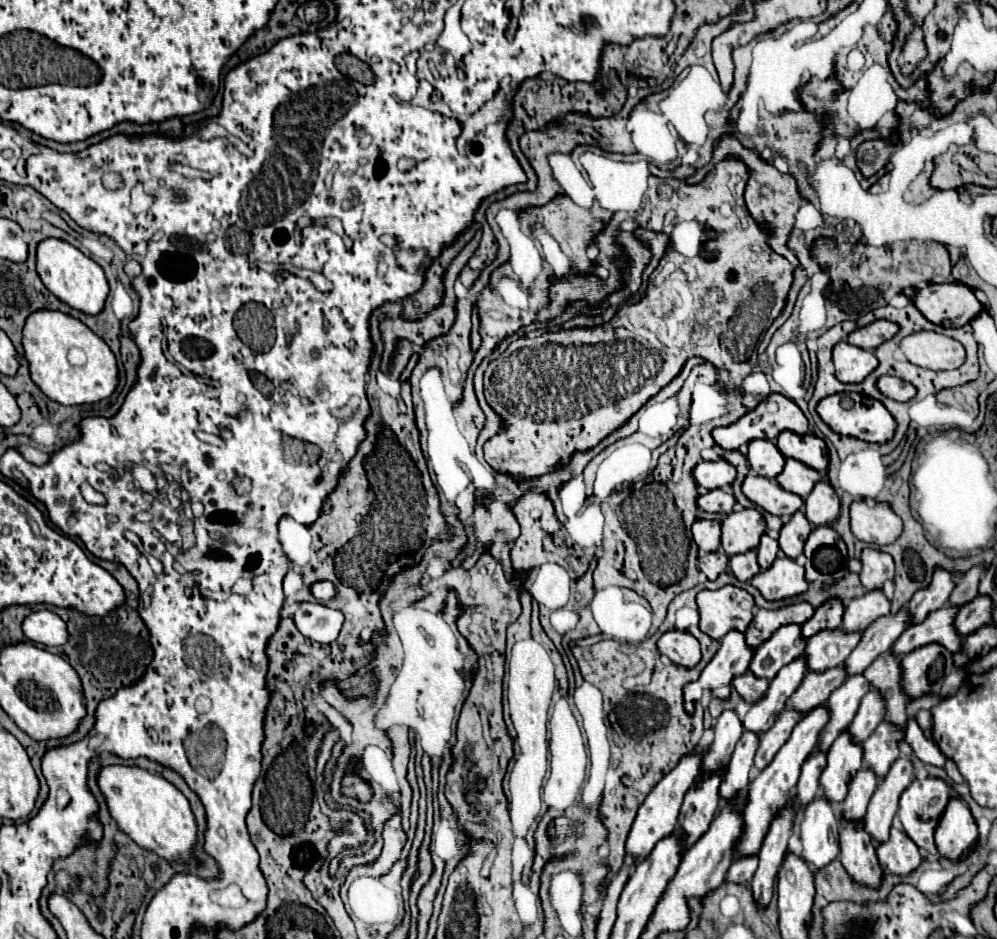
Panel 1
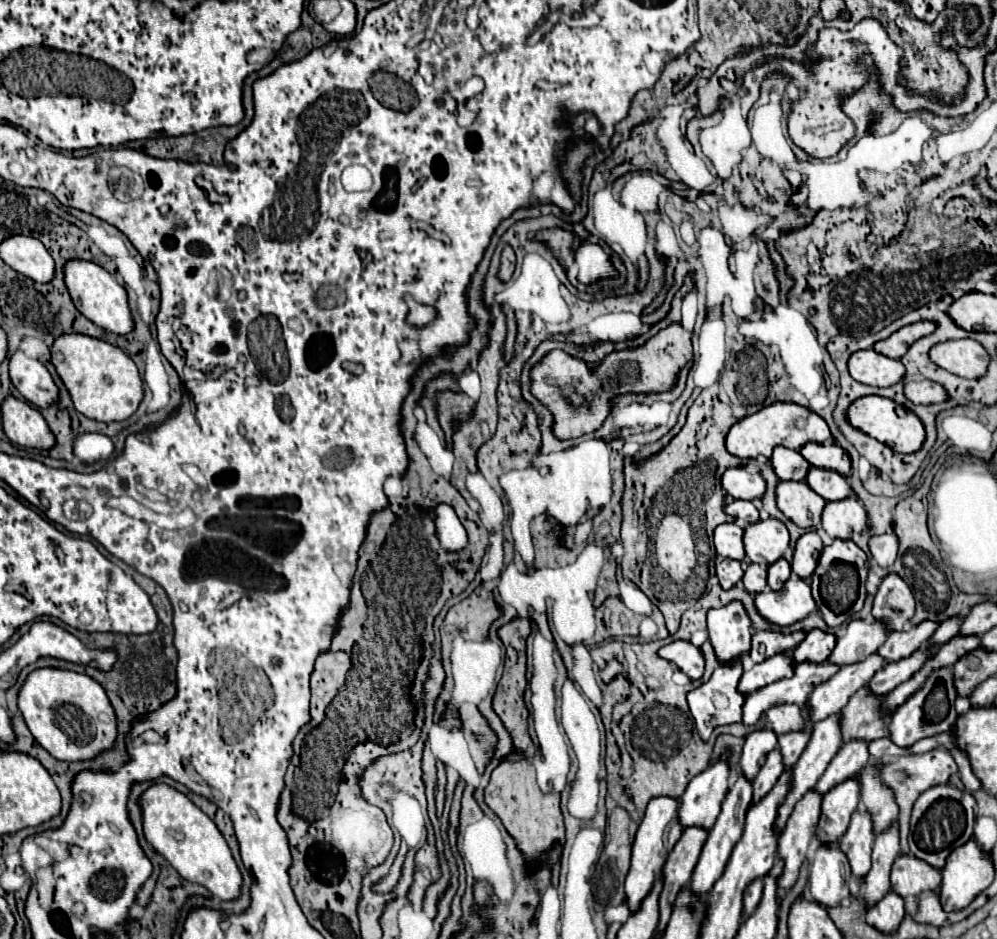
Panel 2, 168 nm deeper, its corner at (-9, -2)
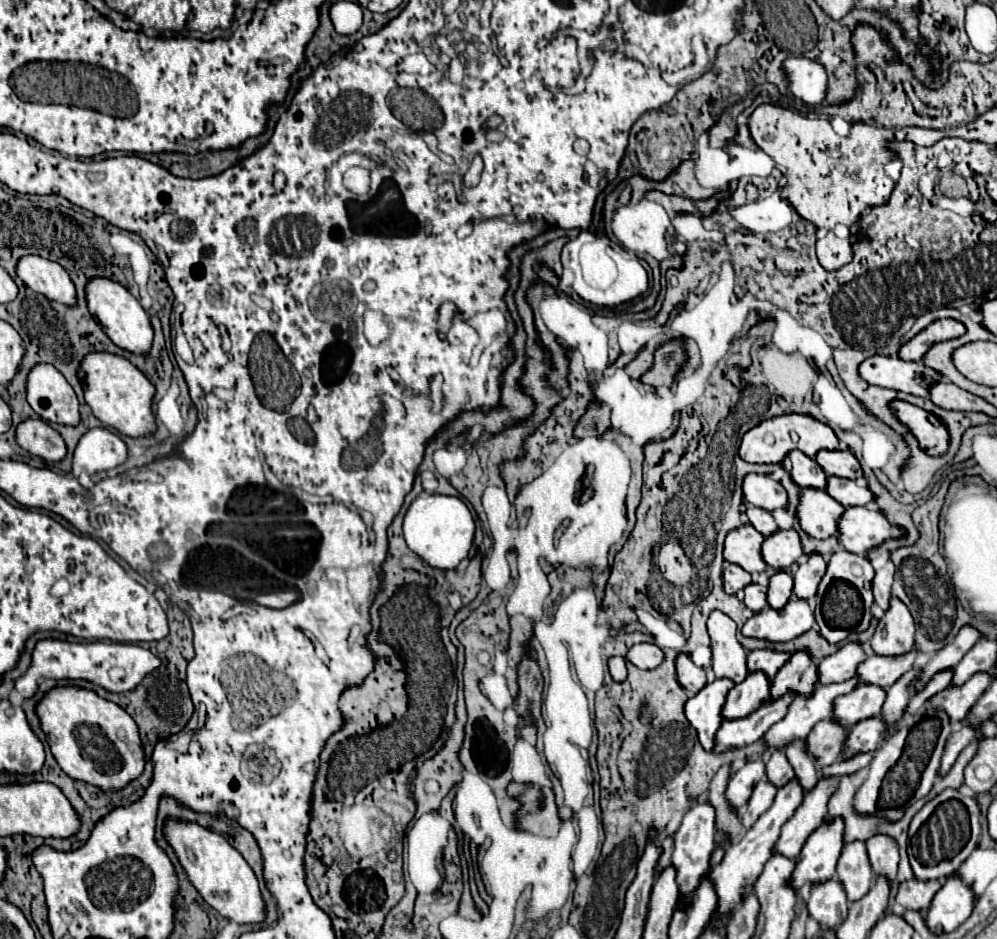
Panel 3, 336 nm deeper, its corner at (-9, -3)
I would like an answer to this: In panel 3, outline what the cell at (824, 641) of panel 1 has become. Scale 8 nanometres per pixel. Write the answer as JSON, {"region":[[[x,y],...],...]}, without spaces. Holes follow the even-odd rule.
{"region":[[[787,691],[779,699],[765,699],[761,707],[757,707],[747,717],[733,719],[733,721],[725,719],[717,731],[715,753],[721,753],[733,747],[743,747],[763,737],[773,723],[781,721],[787,715],[789,703],[795,699],[795,695],[797,695],[795,691]]]}

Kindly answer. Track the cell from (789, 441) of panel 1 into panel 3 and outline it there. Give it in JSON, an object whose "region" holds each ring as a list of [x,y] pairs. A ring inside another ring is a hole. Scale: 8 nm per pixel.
{"region":[[[819,451],[815,455],[815,461],[827,475],[847,477],[847,479],[859,479],[863,475],[859,461],[849,451]]]}

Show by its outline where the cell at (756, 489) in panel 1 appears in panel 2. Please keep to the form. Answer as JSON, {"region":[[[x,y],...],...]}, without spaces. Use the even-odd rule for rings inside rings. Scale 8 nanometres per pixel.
{"region":[[[779,482],[777,486],[779,510],[799,528],[817,528],[821,524],[821,510],[825,508],[825,502],[827,500],[813,492],[807,482]]]}

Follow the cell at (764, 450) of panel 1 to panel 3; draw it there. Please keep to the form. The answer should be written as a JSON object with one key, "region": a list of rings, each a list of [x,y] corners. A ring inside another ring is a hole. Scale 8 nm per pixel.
{"region":[[[789,451],[787,459],[791,461],[791,479],[799,485],[799,487],[815,487],[815,489],[823,489],[825,487],[825,471],[821,471],[821,467],[817,467],[817,463],[807,457],[801,451]]]}

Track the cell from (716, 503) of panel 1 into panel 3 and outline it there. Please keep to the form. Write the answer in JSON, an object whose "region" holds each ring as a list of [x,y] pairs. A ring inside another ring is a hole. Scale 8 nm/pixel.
{"region":[[[749,507],[747,511],[747,517],[749,517],[749,523],[761,533],[761,535],[771,535],[773,531],[777,531],[777,525],[771,517],[769,511],[765,509],[759,509],[759,507]]]}

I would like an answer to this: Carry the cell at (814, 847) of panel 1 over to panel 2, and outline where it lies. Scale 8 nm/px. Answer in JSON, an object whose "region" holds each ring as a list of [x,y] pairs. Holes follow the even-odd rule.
{"region":[[[819,846],[809,876],[813,900],[823,908],[839,906],[843,898],[849,898],[849,874],[849,862],[839,846]]]}

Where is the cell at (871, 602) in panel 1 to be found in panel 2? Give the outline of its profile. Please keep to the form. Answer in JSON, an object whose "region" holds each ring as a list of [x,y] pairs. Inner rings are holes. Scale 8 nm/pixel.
{"region":[[[853,620],[849,622],[845,634],[837,640],[835,650],[829,656],[829,662],[837,666],[849,666],[853,662],[861,662],[869,654],[877,652],[877,648],[885,642],[885,638],[887,638],[887,628],[883,622]]]}

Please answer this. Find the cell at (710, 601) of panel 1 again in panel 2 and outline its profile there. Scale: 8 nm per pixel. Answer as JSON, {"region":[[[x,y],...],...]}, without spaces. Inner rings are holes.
{"region":[[[739,602],[723,608],[713,608],[707,614],[709,642],[721,664],[741,660],[751,648],[751,622]]]}

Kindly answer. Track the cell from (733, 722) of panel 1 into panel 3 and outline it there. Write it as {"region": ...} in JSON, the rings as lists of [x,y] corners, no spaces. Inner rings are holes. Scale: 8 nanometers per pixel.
{"region":[[[695,803],[683,817],[681,827],[675,833],[675,849],[673,849],[673,865],[677,867],[677,883],[681,895],[693,891],[701,879],[709,871],[709,855],[715,847],[715,807],[705,803]]]}

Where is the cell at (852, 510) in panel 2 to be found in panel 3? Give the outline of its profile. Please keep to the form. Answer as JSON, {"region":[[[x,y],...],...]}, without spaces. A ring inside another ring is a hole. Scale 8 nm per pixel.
{"region":[[[847,507],[837,521],[837,531],[839,543],[851,553],[863,553],[889,537],[901,535],[901,529],[893,527],[883,513],[865,507]]]}

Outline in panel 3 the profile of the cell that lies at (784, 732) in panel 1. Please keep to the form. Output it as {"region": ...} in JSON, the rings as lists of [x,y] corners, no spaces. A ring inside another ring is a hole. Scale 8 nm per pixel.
{"region":[[[767,779],[757,783],[757,787],[753,789],[753,795],[747,803],[747,813],[741,817],[741,823],[745,829],[749,829],[759,819],[759,815],[763,815],[771,807],[775,793],[777,793],[777,787],[773,783],[769,783]]]}

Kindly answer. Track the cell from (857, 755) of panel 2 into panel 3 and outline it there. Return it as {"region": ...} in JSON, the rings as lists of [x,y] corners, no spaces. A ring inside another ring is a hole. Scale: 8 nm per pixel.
{"region":[[[821,775],[817,785],[807,791],[805,799],[797,807],[795,815],[783,825],[781,837],[777,841],[775,853],[785,857],[797,857],[801,853],[801,847],[805,839],[821,825],[821,821],[827,815],[827,803],[831,795],[837,791],[839,779]]]}

